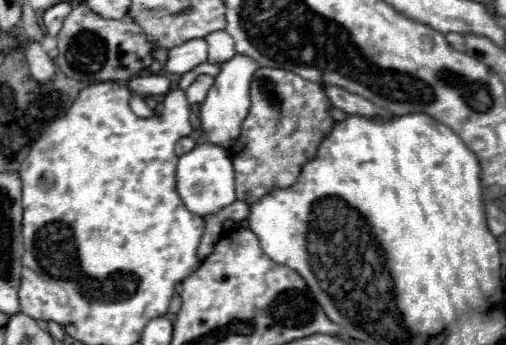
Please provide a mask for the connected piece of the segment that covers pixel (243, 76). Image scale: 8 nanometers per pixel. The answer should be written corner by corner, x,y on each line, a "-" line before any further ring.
235,55
231,61
221,65
221,73
215,77
215,85
207,93
207,99
201,103
201,111
199,111
203,135
213,145
223,145
225,149
231,149
233,143
237,141
243,119
247,117
249,111
249,83
257,69
259,65
245,55

